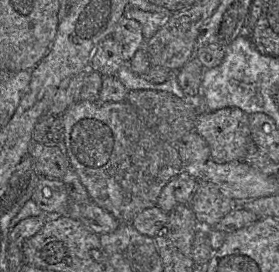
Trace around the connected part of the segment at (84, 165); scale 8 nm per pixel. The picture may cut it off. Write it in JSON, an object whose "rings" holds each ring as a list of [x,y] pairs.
{"rings":[[[79,100],[61,116],[62,146],[71,168],[90,198],[120,223],[130,223],[137,214],[157,206],[164,186],[184,171],[176,145],[162,140],[139,119],[133,107],[123,102],[100,103]]]}

